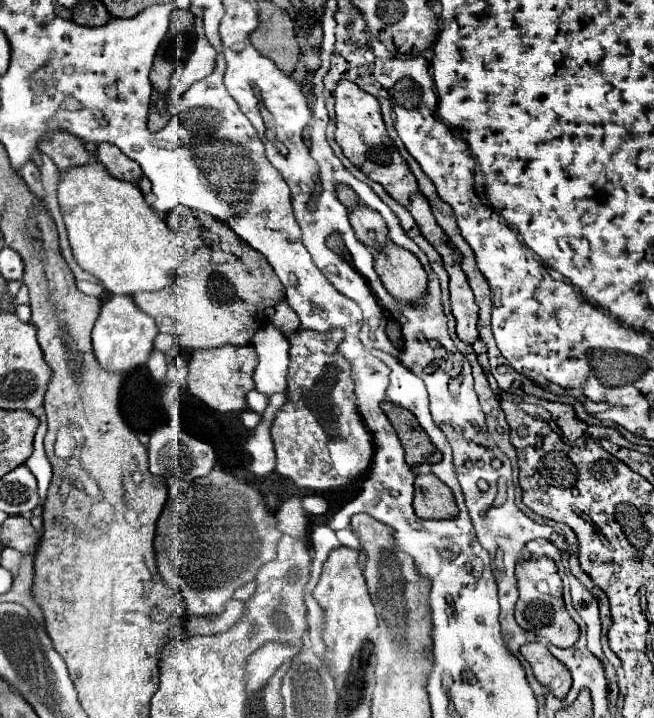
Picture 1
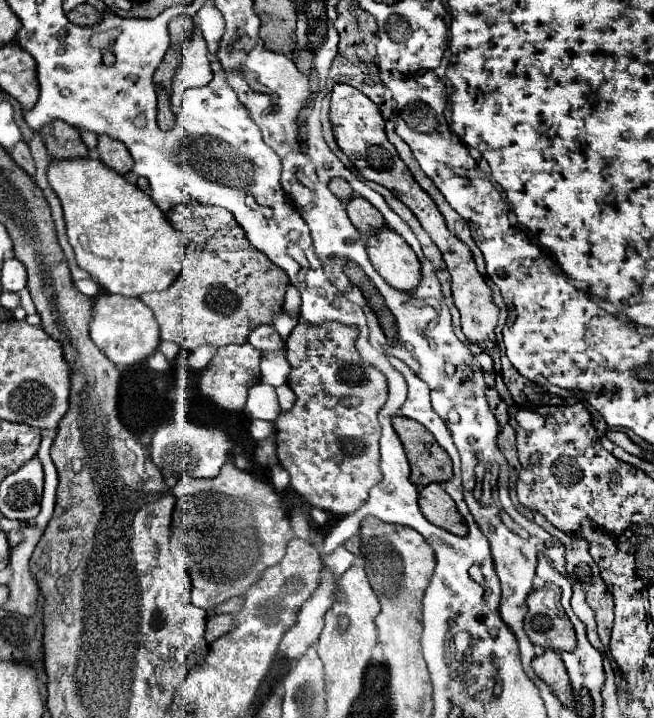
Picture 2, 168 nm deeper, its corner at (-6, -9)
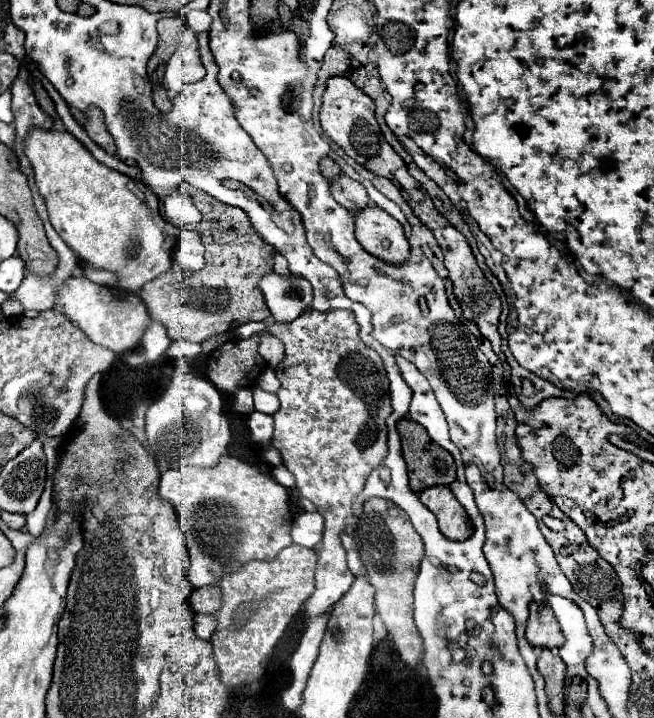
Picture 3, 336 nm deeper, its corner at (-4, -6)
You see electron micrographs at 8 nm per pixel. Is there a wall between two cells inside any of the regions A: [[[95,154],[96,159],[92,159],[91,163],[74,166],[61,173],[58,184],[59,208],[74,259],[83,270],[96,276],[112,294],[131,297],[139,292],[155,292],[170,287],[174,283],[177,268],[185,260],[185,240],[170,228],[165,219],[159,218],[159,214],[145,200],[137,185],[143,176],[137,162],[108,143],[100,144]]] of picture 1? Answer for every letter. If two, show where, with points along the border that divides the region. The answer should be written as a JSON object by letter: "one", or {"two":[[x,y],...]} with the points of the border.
{"A":{"two":[[95,160],[98,160],[114,177],[136,183]]}}

